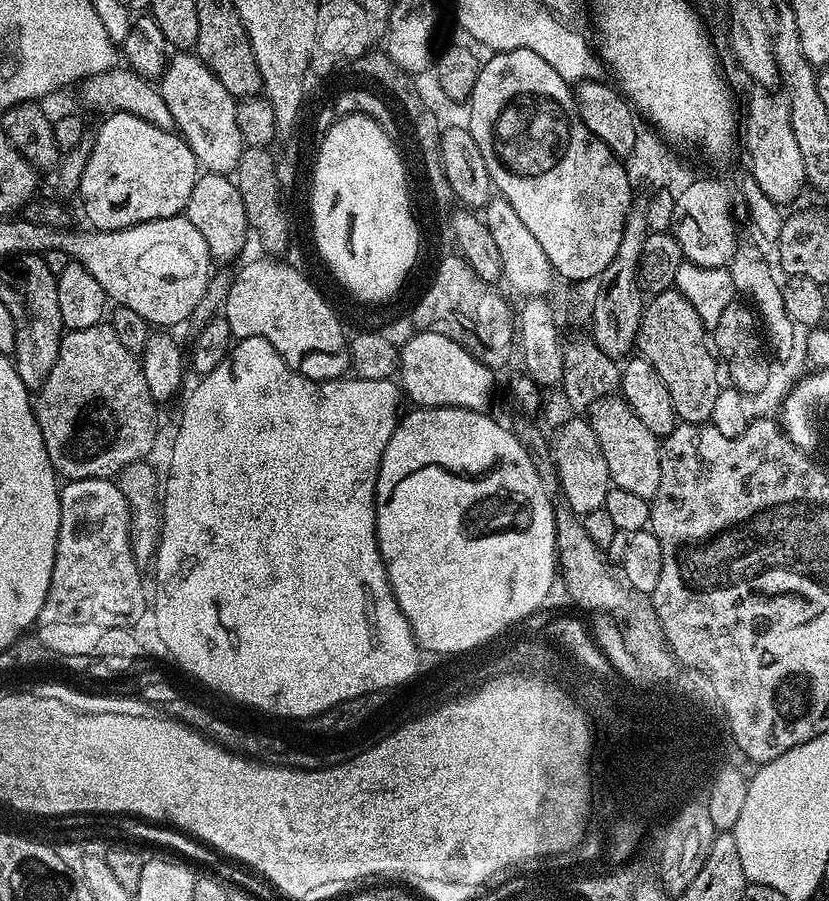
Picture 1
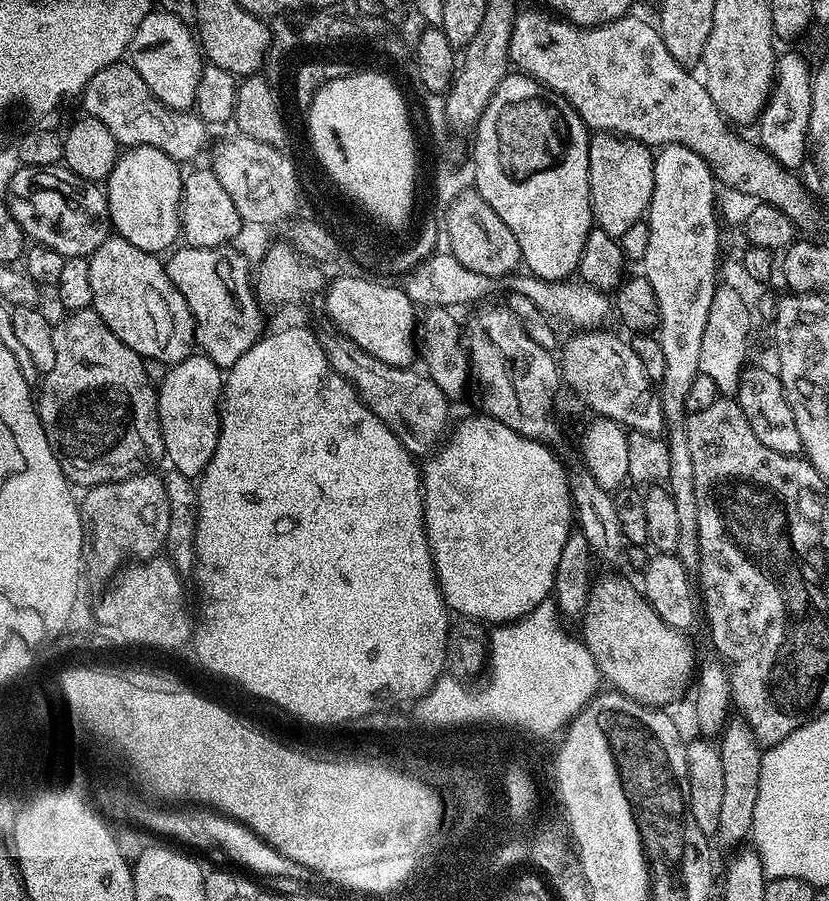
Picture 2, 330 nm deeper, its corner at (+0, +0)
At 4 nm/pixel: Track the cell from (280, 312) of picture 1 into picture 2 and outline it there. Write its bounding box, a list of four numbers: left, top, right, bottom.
[167,247,266,370]

